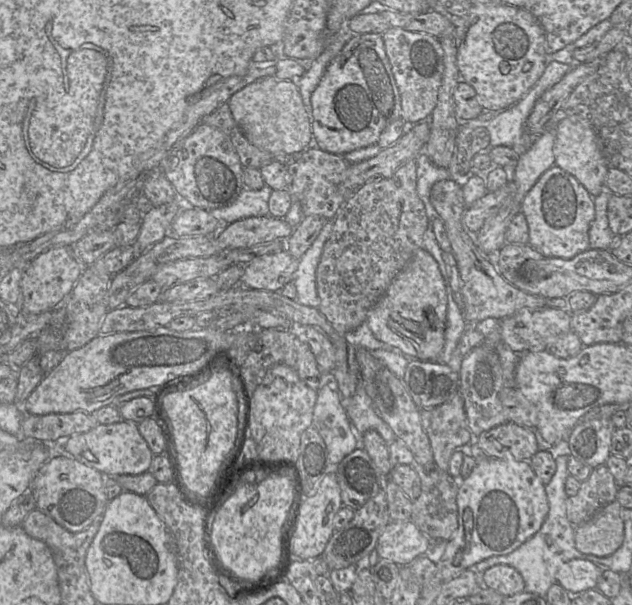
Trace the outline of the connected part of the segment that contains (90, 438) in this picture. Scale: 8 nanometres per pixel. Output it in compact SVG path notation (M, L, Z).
M121 420L112 424L97 424L85 433L72 434L64 448L74 459L103 475L137 475L149 470L153 454L138 430L138 424Z

